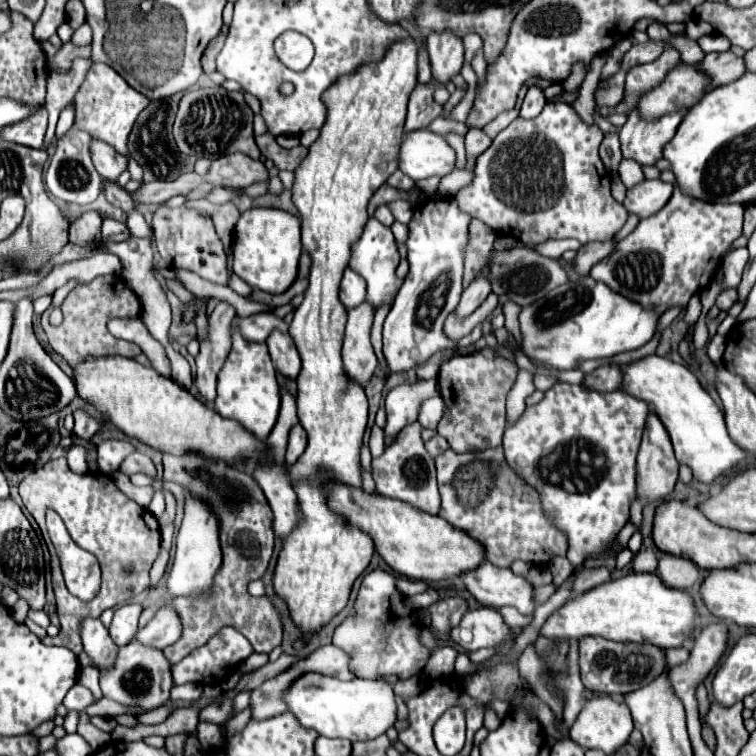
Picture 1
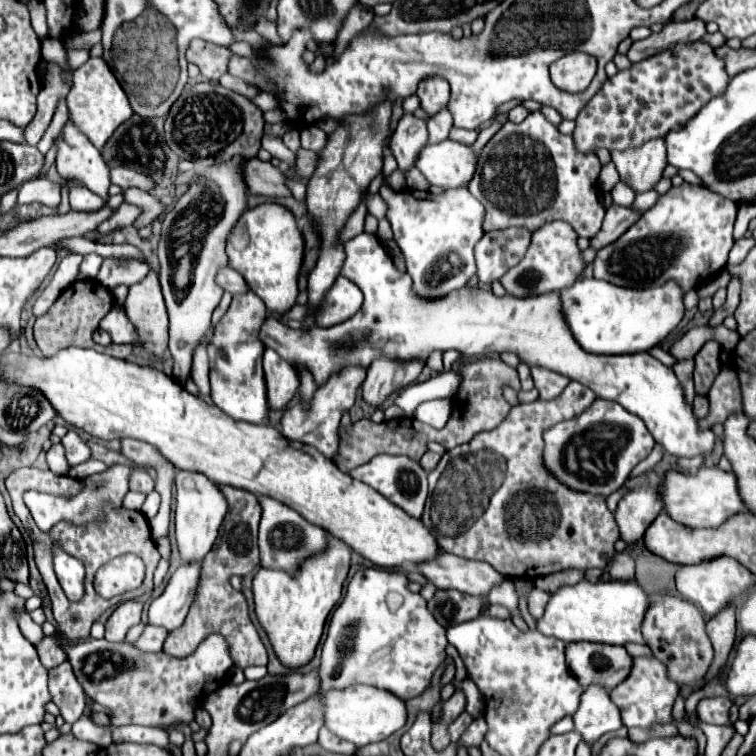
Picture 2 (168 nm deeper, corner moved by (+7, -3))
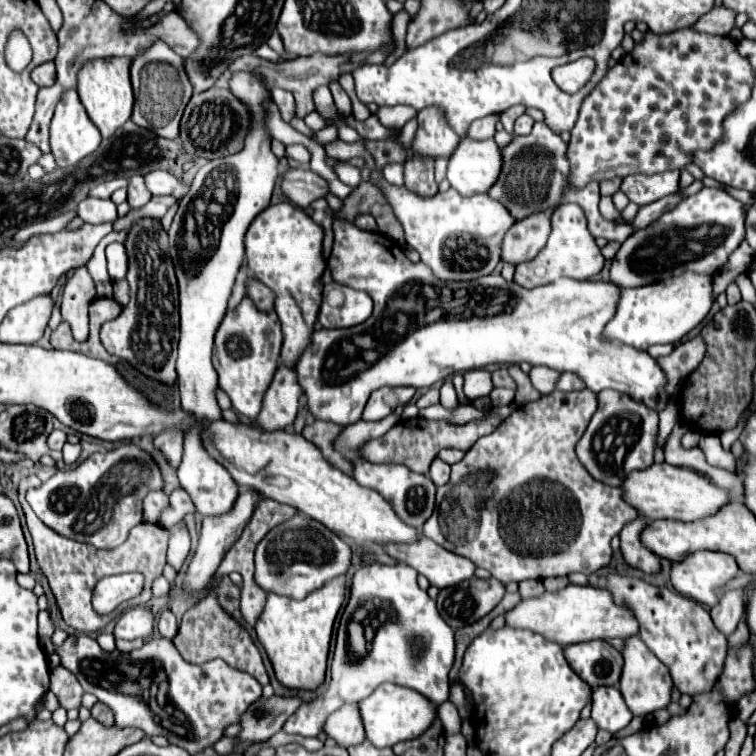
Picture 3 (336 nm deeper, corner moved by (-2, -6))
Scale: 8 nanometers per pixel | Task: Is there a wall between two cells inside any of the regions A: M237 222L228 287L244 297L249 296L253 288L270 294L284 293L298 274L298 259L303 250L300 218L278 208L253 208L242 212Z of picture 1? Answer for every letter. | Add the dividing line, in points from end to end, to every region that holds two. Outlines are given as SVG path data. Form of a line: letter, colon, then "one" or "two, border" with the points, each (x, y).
A: two, border (231, 271), (242, 279), (253, 287)

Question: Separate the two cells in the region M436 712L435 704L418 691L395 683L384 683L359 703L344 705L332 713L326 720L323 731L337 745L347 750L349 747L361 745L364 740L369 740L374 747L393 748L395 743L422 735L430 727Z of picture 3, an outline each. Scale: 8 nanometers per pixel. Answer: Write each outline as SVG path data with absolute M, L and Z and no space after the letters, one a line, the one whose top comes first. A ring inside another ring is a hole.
M395 683L378 686L371 695L357 704L365 731L365 740L369 740L378 748L393 748L395 743L412 740L422 735L423 731L430 727L437 712L437 707L428 701L427 697L423 697L414 689L401 687Z
M357 703L344 705L326 720L323 729L330 739L340 747L361 745L365 740L365 731L359 715Z

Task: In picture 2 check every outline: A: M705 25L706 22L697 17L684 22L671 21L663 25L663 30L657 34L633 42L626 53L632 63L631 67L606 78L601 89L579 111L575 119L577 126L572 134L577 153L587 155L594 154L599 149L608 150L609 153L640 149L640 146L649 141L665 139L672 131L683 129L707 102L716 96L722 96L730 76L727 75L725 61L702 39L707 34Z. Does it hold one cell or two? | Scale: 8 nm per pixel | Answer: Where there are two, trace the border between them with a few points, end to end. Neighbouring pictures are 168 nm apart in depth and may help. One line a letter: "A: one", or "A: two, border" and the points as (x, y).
A: two, border (701, 39), (678, 43), (672, 47), (658, 50), (632, 63)

